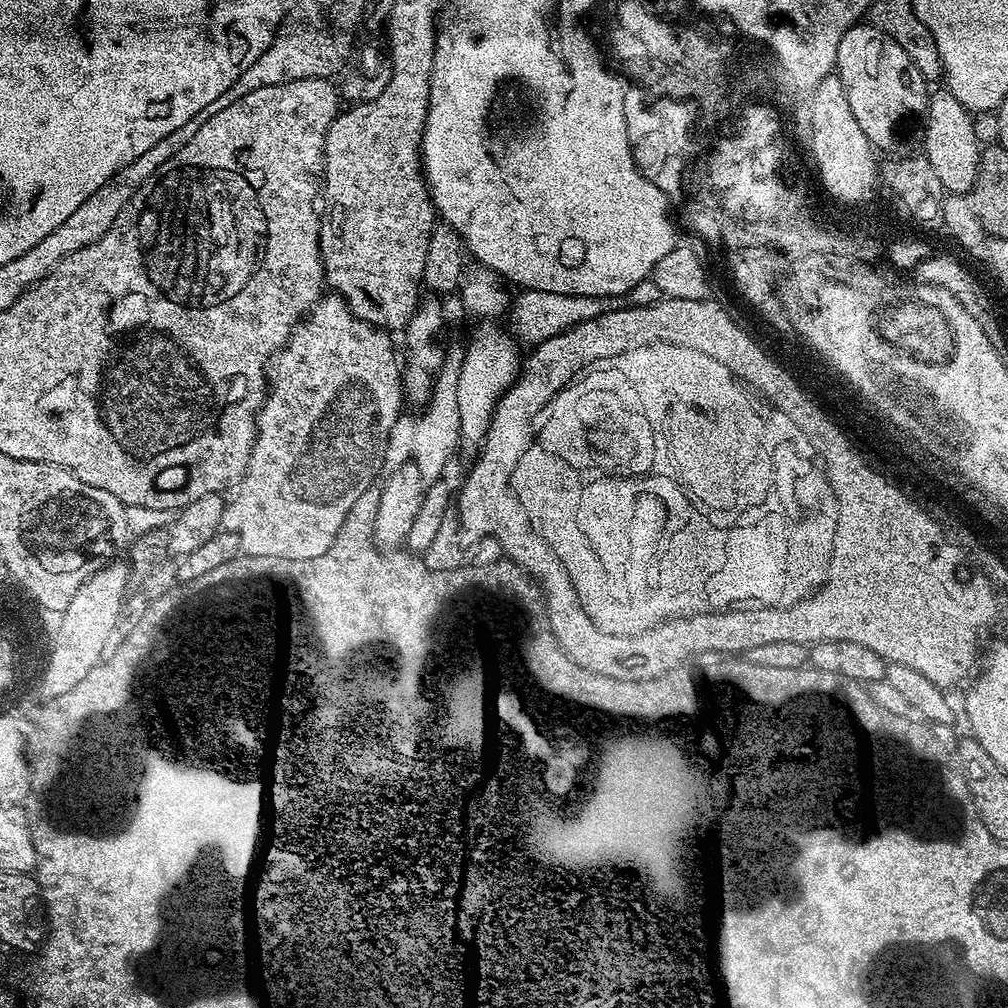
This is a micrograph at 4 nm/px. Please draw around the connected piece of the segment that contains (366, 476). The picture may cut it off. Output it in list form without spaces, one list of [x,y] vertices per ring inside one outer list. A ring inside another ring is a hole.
[[[324,294],[303,321],[297,324],[287,344],[272,355],[266,369],[270,391],[256,418],[258,435],[250,454],[248,473],[235,489],[236,497],[230,500],[230,520],[232,516],[230,531],[238,536],[240,552],[243,555],[261,556],[271,560],[309,560],[326,554],[334,538],[338,538],[338,530],[342,530],[342,522],[346,522],[346,514],[350,514],[350,506],[354,506],[354,502],[358,502],[358,498],[362,498],[362,494],[366,494],[366,490],[377,483],[376,475],[379,474],[380,467],[383,469],[386,464],[388,439],[392,433],[392,427],[396,419],[402,415],[400,403],[404,404],[406,400],[402,383],[402,364],[399,359],[396,361],[396,348],[388,336],[391,335],[385,329],[376,328],[364,320],[359,320],[342,297],[335,294]],[[340,444],[344,444],[344,452],[348,452],[348,464],[356,468],[356,472],[352,472],[352,484],[336,484],[336,476],[332,476],[332,472],[324,472],[324,468],[328,468],[328,460],[336,460],[336,456],[340,456]]]

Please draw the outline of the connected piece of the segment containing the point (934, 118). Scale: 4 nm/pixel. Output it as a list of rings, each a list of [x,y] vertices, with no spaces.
[[[940,90],[940,92],[933,91],[929,95],[926,115],[923,117],[922,154],[928,159],[930,166],[934,166],[934,174],[938,174],[938,182],[942,182],[945,193],[968,194],[974,186],[982,145],[974,134],[973,119],[973,113],[969,112],[966,106],[962,106],[962,102],[954,98],[954,94]]]

